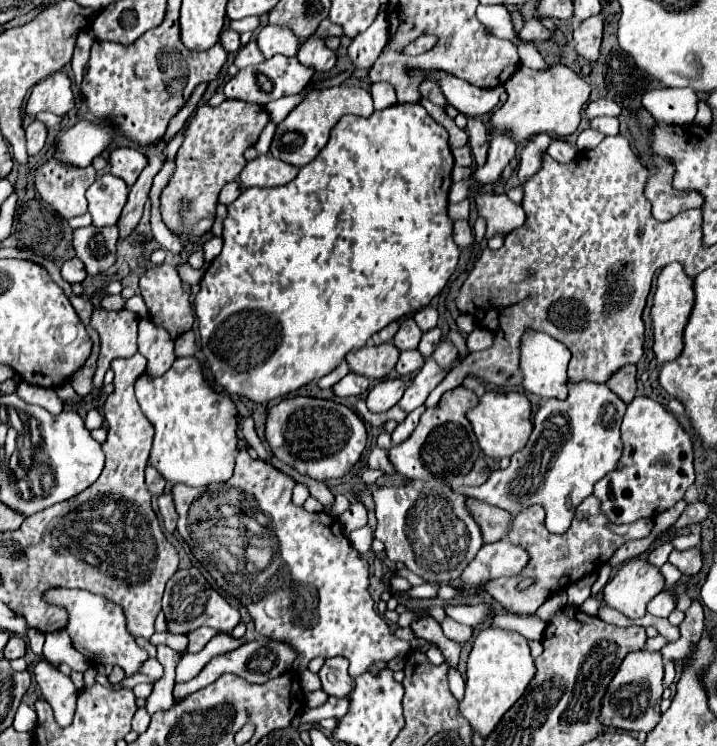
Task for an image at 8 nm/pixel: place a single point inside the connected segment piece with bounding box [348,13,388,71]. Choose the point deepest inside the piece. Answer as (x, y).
(364, 50)

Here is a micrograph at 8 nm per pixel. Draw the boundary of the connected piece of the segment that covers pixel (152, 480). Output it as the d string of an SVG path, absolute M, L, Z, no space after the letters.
M148 465L148 469L146 469L146 485L148 485L148 491L152 495L160 497L164 493L166 481L160 477L160 473L156 473L156 469L150 469L150 465Z

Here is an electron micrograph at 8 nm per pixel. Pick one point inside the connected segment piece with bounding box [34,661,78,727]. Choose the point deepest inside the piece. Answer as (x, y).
(57, 689)

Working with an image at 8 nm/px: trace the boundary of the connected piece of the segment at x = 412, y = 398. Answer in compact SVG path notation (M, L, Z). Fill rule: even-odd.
M428 359L424 363L424 367L412 379L408 389L404 391L404 395L398 403L402 407L402 411L410 413L414 407L420 407L426 401L426 397L430 395L430 391L444 379L444 375L446 375L446 371L442 371L434 359Z

